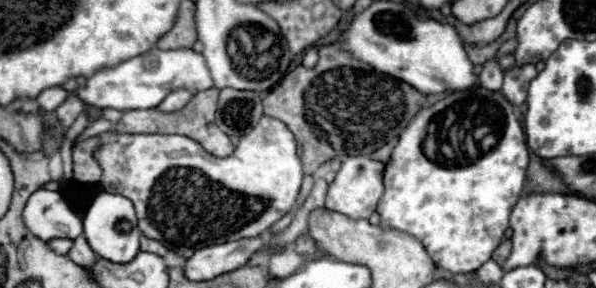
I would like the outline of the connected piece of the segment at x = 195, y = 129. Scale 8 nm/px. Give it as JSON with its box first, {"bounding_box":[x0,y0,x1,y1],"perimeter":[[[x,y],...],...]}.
{"bounding_box":[114,87,234,157],"perimeter":[[[212,87],[208,91],[198,91],[194,97],[188,101],[188,105],[180,111],[174,113],[162,113],[158,109],[146,109],[146,111],[124,111],[120,123],[116,123],[114,131],[118,133],[176,133],[176,135],[186,135],[200,143],[208,153],[216,157],[228,157],[234,151],[234,145],[230,137],[224,131],[218,131],[218,125],[214,123],[214,113],[216,113],[216,103],[218,103],[218,89]]]}

